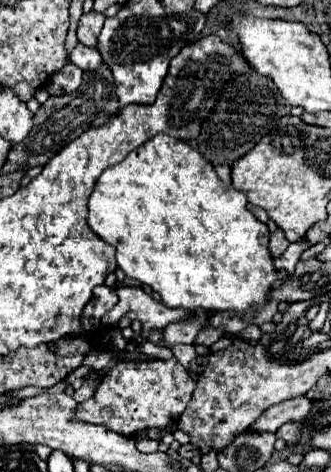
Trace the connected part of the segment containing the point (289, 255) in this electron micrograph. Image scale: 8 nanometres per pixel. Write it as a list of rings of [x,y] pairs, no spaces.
[[[300,239],[300,241],[296,241],[296,243],[290,243],[290,247],[288,247],[280,257],[274,259],[276,271],[284,271],[286,275],[292,275],[292,273],[294,273],[294,265],[298,263],[302,251],[306,251],[308,247],[310,247],[308,239]]]

